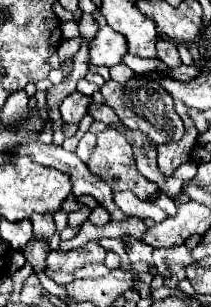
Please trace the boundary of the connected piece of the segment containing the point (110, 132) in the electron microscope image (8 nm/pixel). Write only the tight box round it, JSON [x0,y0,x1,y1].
[87,127,159,201]

